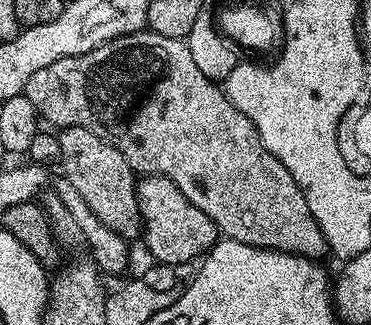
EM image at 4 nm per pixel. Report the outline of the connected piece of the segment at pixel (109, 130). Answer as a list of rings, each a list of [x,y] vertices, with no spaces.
[[[152,31],[128,33],[122,37],[116,37],[83,55],[55,59],[55,63],[50,63],[48,67],[35,71],[35,75],[31,75],[23,95],[27,99],[31,99],[38,118],[42,122],[50,121],[51,124],[57,125],[53,127],[66,125],[87,127],[98,133],[104,141],[111,142],[138,174],[171,179],[171,183],[175,183],[175,187],[179,187],[179,191],[183,191],[183,195],[187,195],[187,199],[191,199],[191,203],[195,203],[195,207],[199,207],[199,211],[203,211],[203,215],[207,215],[214,221],[218,230],[228,240],[238,241],[245,246],[277,249],[281,253],[294,253],[300,257],[314,259],[321,259],[321,256],[329,253],[327,239],[323,235],[323,231],[319,231],[319,227],[311,215],[311,207],[307,207],[307,199],[303,199],[303,191],[299,187],[299,183],[295,183],[291,171],[287,171],[287,167],[283,167],[283,163],[279,163],[279,159],[275,155],[271,155],[271,151],[267,151],[267,147],[263,147],[263,143],[259,139],[259,131],[253,125],[253,121],[230,103],[229,98],[225,96],[224,88],[218,82],[207,79],[207,75],[203,75],[203,71],[199,71],[195,59],[191,59],[188,44],[182,38],[159,35]]]

